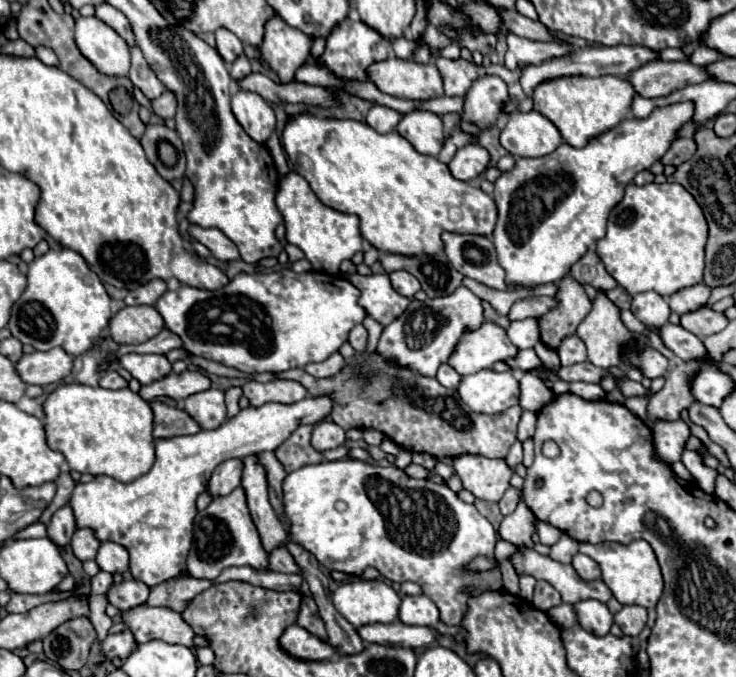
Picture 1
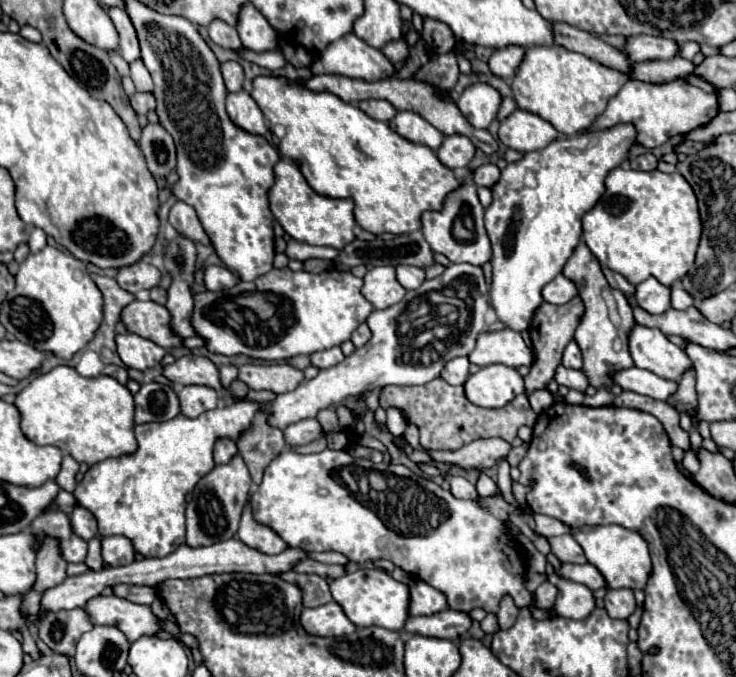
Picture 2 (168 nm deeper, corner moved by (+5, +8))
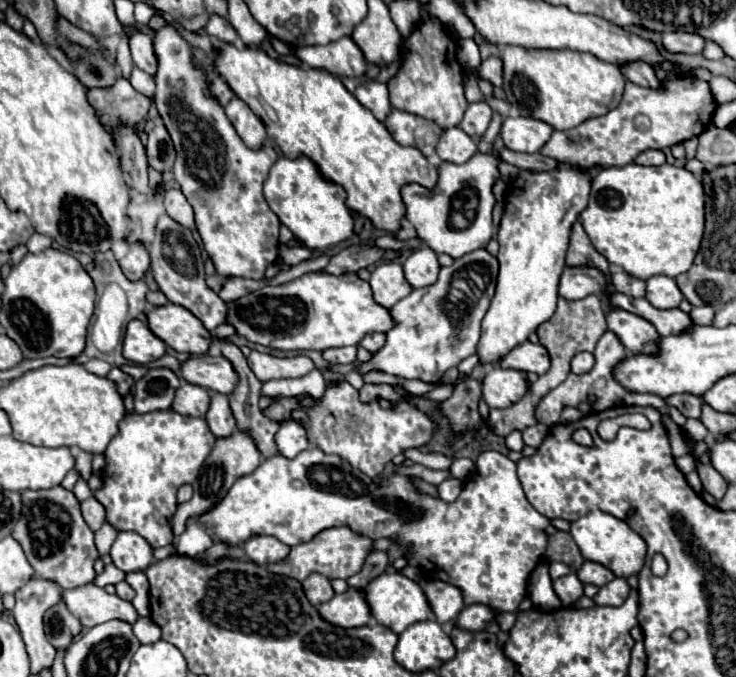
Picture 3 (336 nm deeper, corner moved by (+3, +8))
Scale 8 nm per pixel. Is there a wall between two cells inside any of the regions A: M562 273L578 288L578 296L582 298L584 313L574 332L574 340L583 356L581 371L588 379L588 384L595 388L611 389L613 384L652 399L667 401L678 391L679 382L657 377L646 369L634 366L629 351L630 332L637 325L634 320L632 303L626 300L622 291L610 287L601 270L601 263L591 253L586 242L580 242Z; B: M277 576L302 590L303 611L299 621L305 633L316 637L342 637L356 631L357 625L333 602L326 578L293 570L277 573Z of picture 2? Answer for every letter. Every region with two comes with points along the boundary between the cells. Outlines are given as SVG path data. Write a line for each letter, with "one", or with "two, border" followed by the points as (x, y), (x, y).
A: two, border (633, 366), (617, 369), (610, 376), (613, 383)
B: two, border (332, 602), (327, 602), (313, 608), (303, 608)

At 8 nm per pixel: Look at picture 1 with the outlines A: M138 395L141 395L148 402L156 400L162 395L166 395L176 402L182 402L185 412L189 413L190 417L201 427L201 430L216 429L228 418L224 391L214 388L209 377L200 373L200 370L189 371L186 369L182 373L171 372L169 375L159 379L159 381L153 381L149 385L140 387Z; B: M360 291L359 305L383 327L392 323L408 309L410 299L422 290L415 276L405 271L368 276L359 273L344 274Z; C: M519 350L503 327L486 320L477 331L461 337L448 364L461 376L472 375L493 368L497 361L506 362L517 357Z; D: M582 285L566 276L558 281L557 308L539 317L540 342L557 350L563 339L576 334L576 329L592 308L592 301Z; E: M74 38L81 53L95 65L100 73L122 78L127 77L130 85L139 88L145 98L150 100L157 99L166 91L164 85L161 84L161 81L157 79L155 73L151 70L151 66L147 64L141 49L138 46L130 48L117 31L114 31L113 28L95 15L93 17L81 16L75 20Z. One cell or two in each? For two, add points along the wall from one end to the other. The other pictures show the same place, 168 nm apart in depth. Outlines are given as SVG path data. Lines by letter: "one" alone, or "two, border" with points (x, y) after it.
A: two, border (212, 386), (189, 394), (181, 401)
B: two, border (389, 274), (388, 277), (392, 286), (409, 300)
C: one
D: one
E: two, border (130, 48), (129, 62), (127, 76)

